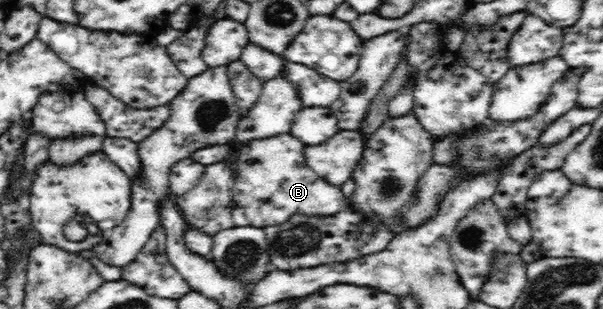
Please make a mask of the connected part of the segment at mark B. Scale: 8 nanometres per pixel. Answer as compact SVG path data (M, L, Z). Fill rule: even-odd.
M284 133L266 138L252 139L240 152L236 160L236 190L240 194L233 194L238 206L244 208L244 215L254 227L266 228L279 225L290 220L292 215L330 216L350 208L350 197L342 193L341 187L326 182L318 176L304 160L304 144L300 139Z

